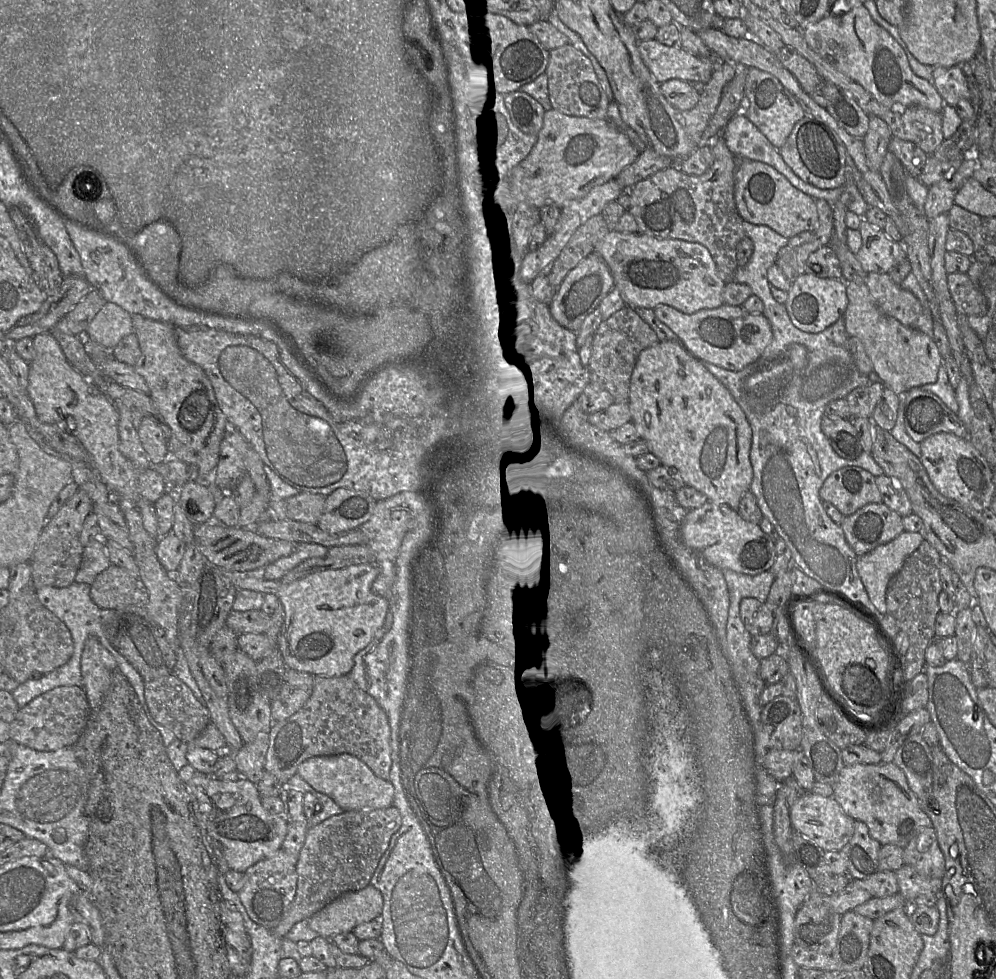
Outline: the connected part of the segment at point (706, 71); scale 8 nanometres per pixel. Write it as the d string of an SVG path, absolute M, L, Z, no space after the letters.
M656 39L640 40L637 49L641 58L659 83L671 79L705 85L715 66L712 59L697 57L680 47L671 47Z

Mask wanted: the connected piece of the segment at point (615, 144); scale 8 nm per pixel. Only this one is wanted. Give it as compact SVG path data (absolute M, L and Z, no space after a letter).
M555 109L545 111L543 116L543 125L537 135L537 141L527 156L519 162L510 172L507 178L507 209L508 217L510 212L516 213L520 205L528 205L541 208L546 205L557 206L561 208L572 200L577 200L586 196L593 188L602 185L607 181L614 179L624 168L633 163L639 156L639 151L633 146L629 138L618 129L616 129L607 119L590 119L585 117L565 115Z

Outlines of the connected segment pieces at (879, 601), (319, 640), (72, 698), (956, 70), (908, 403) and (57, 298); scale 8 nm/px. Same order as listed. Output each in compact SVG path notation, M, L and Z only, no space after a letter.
M904 530L893 540L857 557L858 575L879 614L886 614L886 589L890 579L923 541L922 532Z
M373 564L351 565L342 569L313 572L289 584L282 583L279 580L251 578L248 577L246 572L223 571L223 573L238 589L253 590L263 595L275 594L278 597L284 609L284 622L277 637L278 650L288 668L309 673L313 676L338 677L348 675L354 666L354 656L369 644L375 633L383 626L386 615L390 609L389 601L372 591L372 584L379 574L378 567Z
M82 686L56 687L19 709L10 723L10 741L37 751L54 751L72 746L85 729L90 713L91 708Z
M960 66L935 67L932 84L944 101L944 105L955 107L960 100L971 100L968 81Z
M913 387L904 395L904 426L917 443L937 433L952 433L966 438L966 427L935 394Z
M66 276L57 289L50 292L38 311L22 317L5 336L10 343L50 332L56 324L91 290L84 277Z

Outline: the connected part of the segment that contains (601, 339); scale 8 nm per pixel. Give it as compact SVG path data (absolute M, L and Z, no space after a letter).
M624 307L599 324L591 343L589 360L590 382L607 390L615 402L628 402L630 379L637 357L645 348L656 345L659 338L655 331L636 313Z

